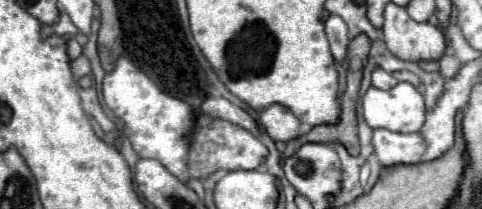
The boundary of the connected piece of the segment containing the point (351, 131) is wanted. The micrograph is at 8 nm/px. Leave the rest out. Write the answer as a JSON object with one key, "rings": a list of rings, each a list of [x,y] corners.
{"rings":[[[348,77],[348,87],[346,87],[342,99],[340,99],[340,117],[338,117],[336,123],[316,125],[306,135],[300,135],[300,137],[296,137],[296,141],[288,141],[286,143],[286,149],[284,149],[281,157],[282,165],[304,143],[340,141],[342,145],[346,145],[350,155],[358,155],[360,153],[358,125],[356,125],[356,99],[358,99],[360,81],[362,81],[362,77]]]}

